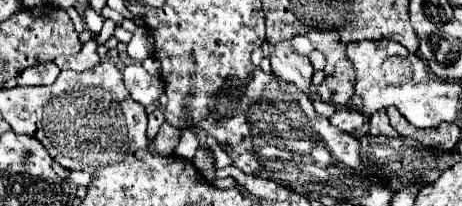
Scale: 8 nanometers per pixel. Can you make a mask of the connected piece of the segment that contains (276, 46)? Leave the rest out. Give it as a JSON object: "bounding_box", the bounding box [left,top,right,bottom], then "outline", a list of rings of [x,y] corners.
{"bounding_box":[271,39,313,95],"outline":[[[283,39],[283,41],[273,41],[271,43],[271,67],[273,73],[279,79],[291,81],[297,85],[299,91],[311,95],[313,93],[313,85],[311,85],[311,75],[313,75],[313,67],[309,63],[309,57],[299,55],[293,49],[291,39]]]}

